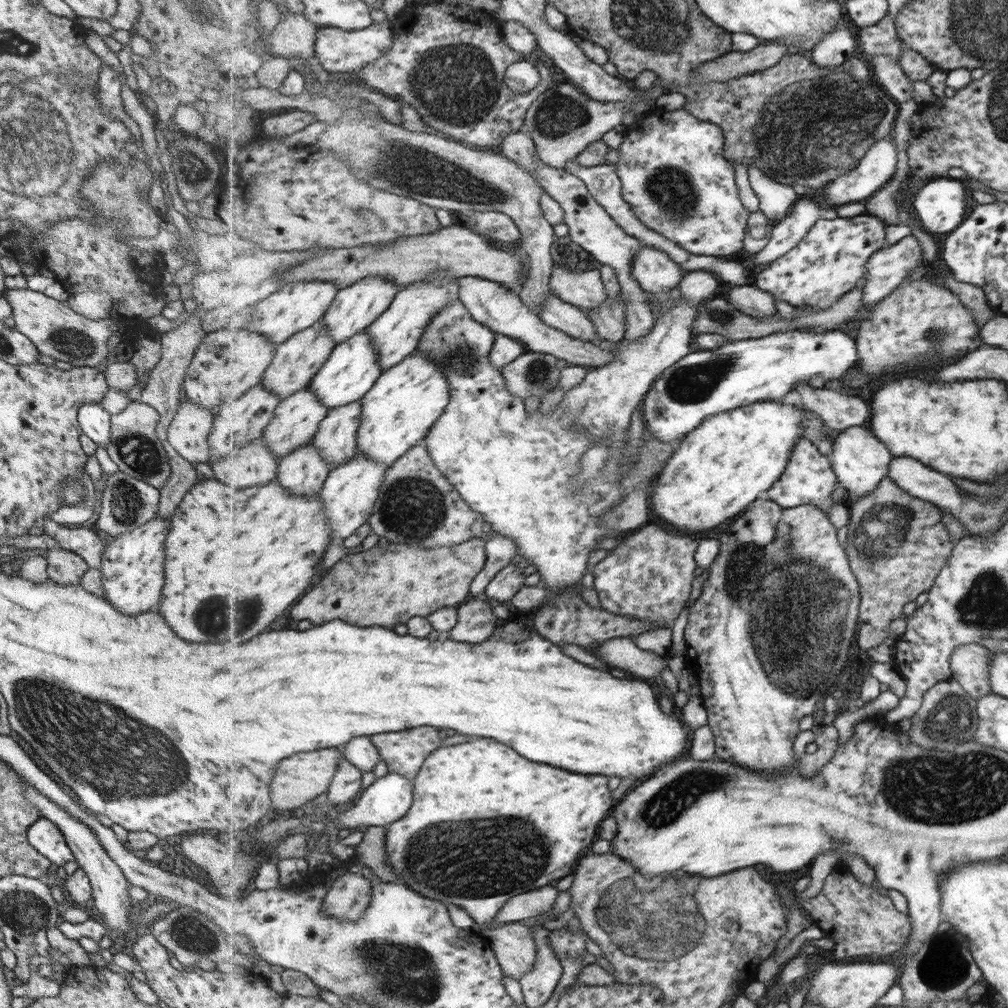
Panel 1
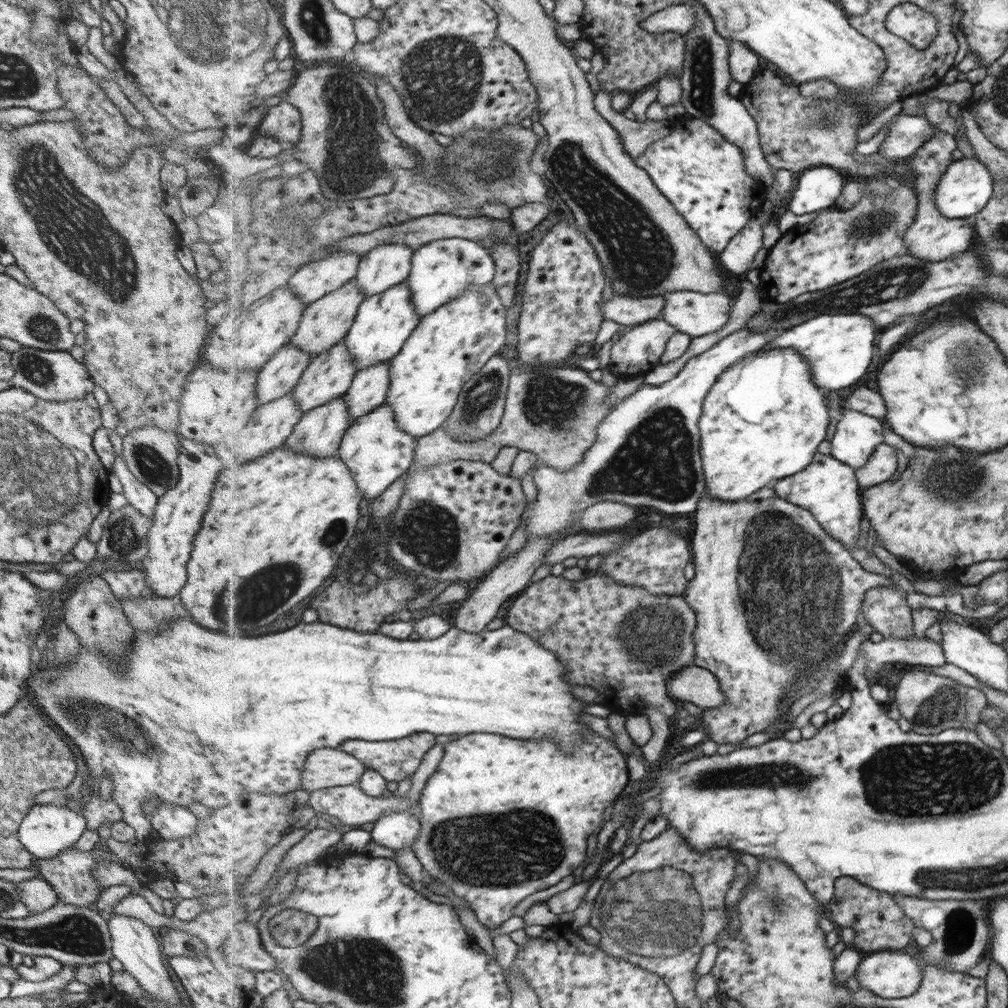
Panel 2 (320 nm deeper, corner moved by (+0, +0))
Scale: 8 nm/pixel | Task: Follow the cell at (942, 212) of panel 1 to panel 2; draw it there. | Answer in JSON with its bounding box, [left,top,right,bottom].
[934,158,993,219]

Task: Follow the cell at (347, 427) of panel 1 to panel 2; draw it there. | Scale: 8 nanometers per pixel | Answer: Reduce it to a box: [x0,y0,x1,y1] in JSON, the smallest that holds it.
[344,361,391,424]

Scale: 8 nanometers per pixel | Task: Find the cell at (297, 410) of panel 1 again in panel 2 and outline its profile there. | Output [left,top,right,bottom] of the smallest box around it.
[292,340,358,413]

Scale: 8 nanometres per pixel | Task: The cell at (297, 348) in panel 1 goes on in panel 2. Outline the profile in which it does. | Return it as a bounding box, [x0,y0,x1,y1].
[289,279,366,358]

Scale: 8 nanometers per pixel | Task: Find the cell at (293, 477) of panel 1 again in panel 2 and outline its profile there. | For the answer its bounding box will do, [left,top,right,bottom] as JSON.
[286,396,351,457]

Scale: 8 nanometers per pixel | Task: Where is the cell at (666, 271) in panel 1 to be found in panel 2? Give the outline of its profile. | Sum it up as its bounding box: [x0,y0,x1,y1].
[662,291,732,337]

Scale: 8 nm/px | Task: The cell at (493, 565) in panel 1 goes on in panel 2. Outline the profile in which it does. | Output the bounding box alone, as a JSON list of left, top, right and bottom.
[523,329,783,538]

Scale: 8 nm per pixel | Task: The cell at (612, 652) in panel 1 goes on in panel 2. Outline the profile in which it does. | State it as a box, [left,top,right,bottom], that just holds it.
[667,665,725,710]

